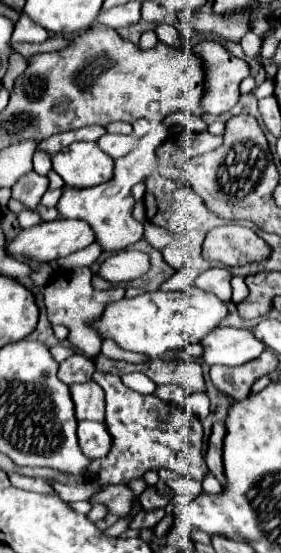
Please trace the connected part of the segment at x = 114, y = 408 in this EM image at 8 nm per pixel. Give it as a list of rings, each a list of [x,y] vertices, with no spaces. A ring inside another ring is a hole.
[[[94,372],[92,380],[106,392],[106,428],[112,436],[108,456],[92,460],[88,476],[102,484],[130,484],[148,470],[174,470],[178,474],[202,480],[208,472],[202,458],[202,424],[178,404],[160,400],[158,396],[138,394],[124,386],[120,376]]]

